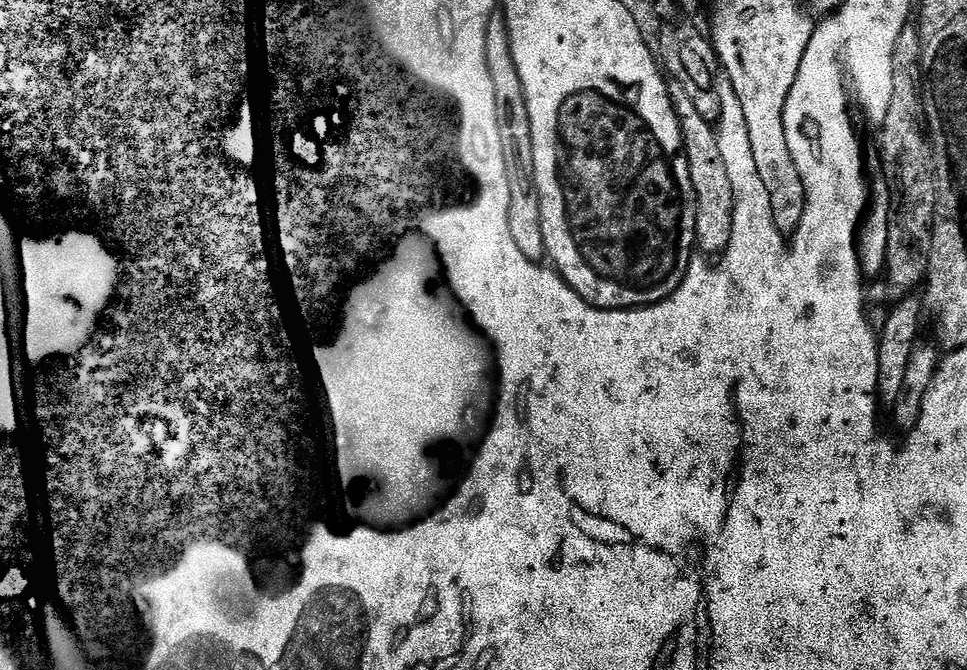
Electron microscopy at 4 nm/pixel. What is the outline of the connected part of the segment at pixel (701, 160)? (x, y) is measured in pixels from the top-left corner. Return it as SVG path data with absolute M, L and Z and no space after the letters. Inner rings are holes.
M677 91L674 96L676 115L680 117L682 136L692 145L688 148L688 168L692 171L692 188L698 213L696 216L697 249L708 256L721 255L728 248L733 224L733 197L730 178L727 177L726 166L719 154L717 137L714 128L687 94ZM710 124L710 125L708 125Z

